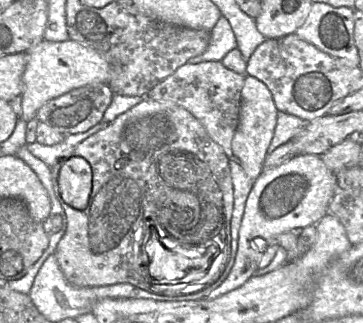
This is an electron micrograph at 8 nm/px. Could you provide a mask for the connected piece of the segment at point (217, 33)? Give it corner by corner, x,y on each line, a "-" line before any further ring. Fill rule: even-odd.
221,16
210,32
210,41
206,51
191,58
186,64
221,61
228,52
237,48
235,35
225,17

